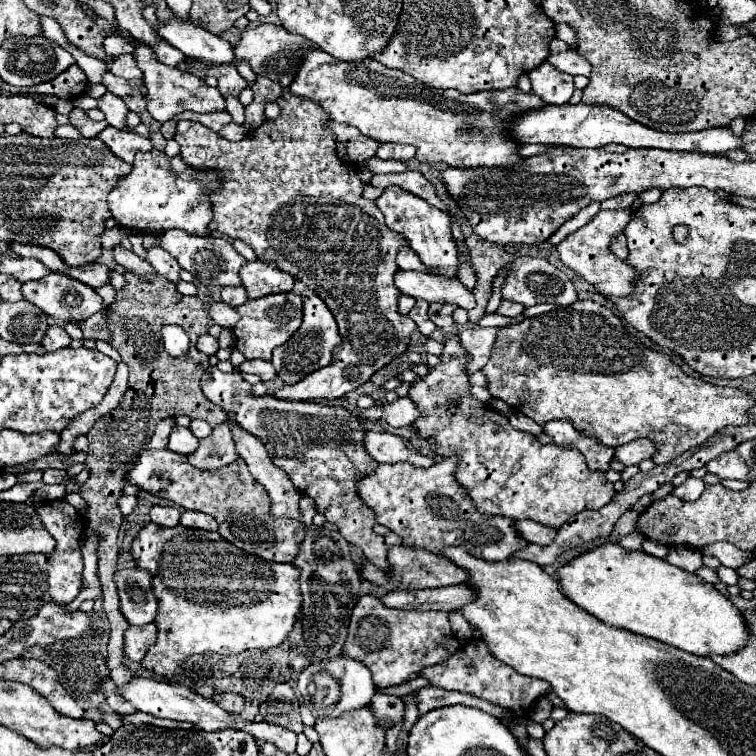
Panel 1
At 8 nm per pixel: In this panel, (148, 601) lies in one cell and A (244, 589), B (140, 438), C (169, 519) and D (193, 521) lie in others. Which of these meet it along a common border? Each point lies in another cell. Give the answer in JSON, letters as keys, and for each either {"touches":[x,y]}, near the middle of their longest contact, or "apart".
{"A":{"touches":[150,589]},"B":{"touches":[118,600]},"C":"apart","D":"apart"}

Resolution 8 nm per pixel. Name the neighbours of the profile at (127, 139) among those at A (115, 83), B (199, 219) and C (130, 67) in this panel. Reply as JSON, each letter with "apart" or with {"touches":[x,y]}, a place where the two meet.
{"A":"apart","B":{"touches":[140,151]},"C":"apart"}

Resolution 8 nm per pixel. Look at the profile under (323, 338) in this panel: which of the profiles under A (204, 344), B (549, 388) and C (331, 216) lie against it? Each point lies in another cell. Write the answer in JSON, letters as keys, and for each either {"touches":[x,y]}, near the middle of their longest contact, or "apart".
{"A":"apart","B":"apart","C":{"touches":[336,323]}}

